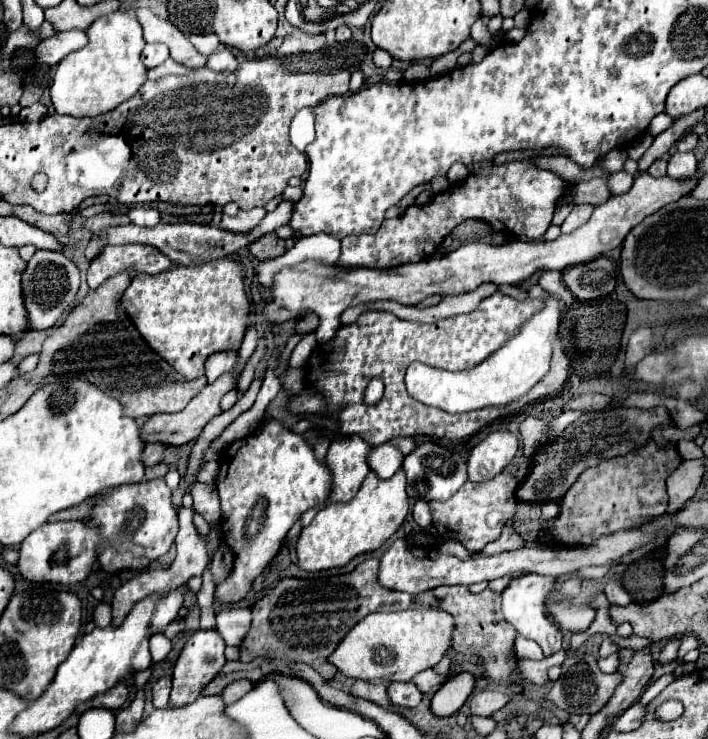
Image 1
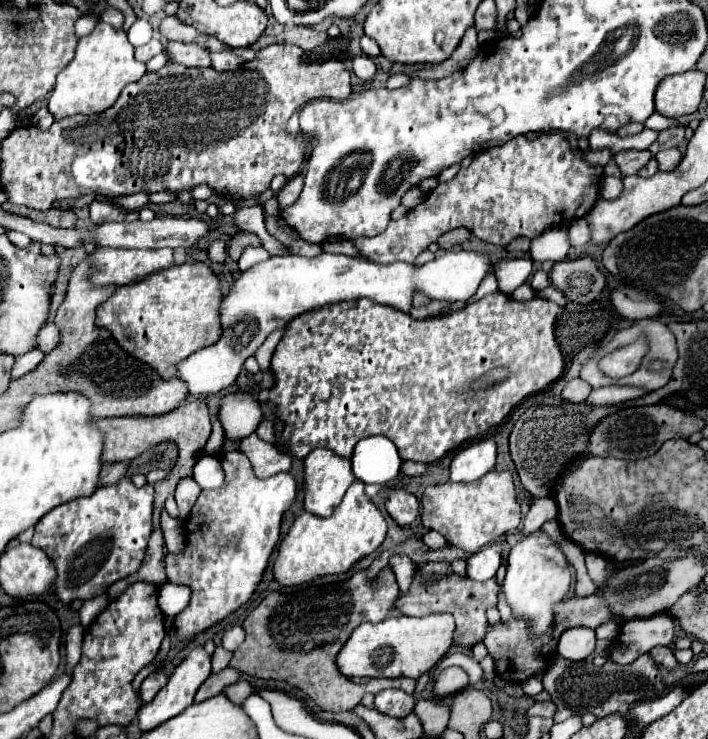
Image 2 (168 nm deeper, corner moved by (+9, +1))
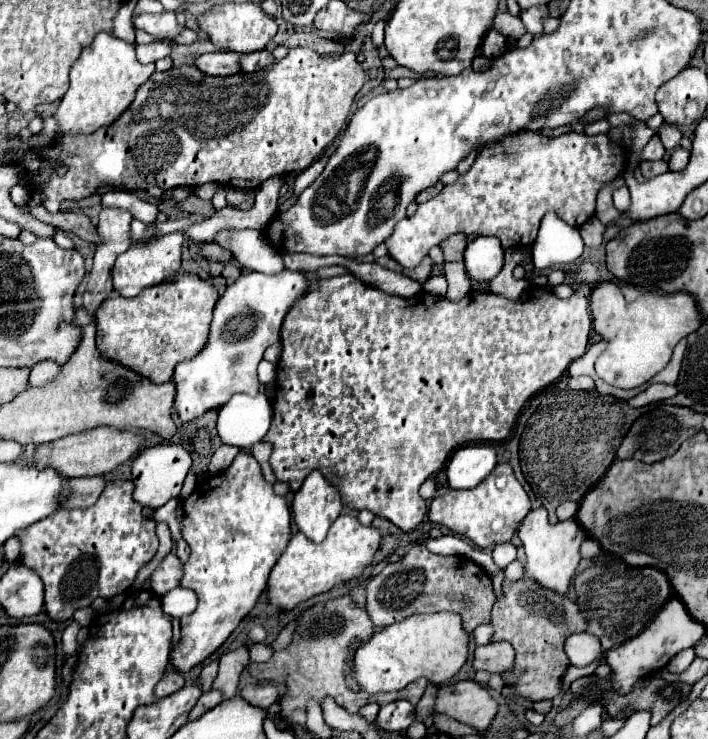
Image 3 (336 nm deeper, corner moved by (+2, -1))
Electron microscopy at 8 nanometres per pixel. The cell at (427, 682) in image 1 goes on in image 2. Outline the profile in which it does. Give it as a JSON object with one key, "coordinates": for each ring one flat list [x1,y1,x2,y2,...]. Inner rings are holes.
{"coordinates":[[390,566,382,568,374,578,368,578,366,570,358,570,352,578,338,582,338,584,326,584,326,586,300,586,300,590,292,590,288,594,284,592,270,592,244,620,246,640,240,644,240,648,234,652,234,658,230,660,232,668,242,670,244,674,252,674,258,678,274,678,274,680,286,680,288,684,294,684,302,688,308,698,312,698,322,710,352,710,358,706,360,698,366,692,380,692,386,688,400,688,408,694,414,692,416,680,414,678,384,678,382,682,368,682,368,684,354,684,346,676,342,676,336,668,336,654,340,652,340,646,350,638,356,626,362,622,380,622,386,616,390,616,394,602,398,596,398,584,396,576]]}

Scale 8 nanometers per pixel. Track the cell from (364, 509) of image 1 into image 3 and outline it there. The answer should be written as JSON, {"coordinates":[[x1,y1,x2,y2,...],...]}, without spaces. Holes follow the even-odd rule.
{"coordinates":[[343,512,329,528,327,538,321,544,313,544,301,532,293,534,287,550,275,564,267,580,267,600,279,610,293,610,297,604,329,592,333,586,359,576,379,550,381,534,373,526,361,526,355,516]]}

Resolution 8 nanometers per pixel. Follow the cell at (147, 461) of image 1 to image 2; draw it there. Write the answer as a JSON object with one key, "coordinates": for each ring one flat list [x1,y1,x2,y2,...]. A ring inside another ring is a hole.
{"coordinates":[[112,462,112,464,102,466,100,484,108,486,108,484,114,484,114,482,122,480,126,476,126,472,128,472,128,466,130,466,130,462]]}

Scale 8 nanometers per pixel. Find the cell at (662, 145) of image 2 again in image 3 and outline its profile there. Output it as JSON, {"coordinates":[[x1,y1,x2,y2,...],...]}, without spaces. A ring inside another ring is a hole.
{"coordinates":[[663,124,657,134,659,134,665,150,673,150,681,142,681,130,677,126,673,126,673,124]]}

